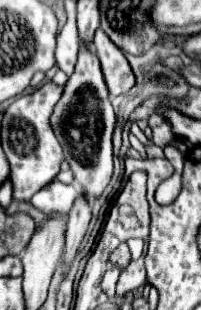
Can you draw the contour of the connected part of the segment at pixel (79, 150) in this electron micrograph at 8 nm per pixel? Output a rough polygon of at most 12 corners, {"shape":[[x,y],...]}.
{"shape":[[80,45],[50,125],[88,201],[112,179],[116,115]]}

